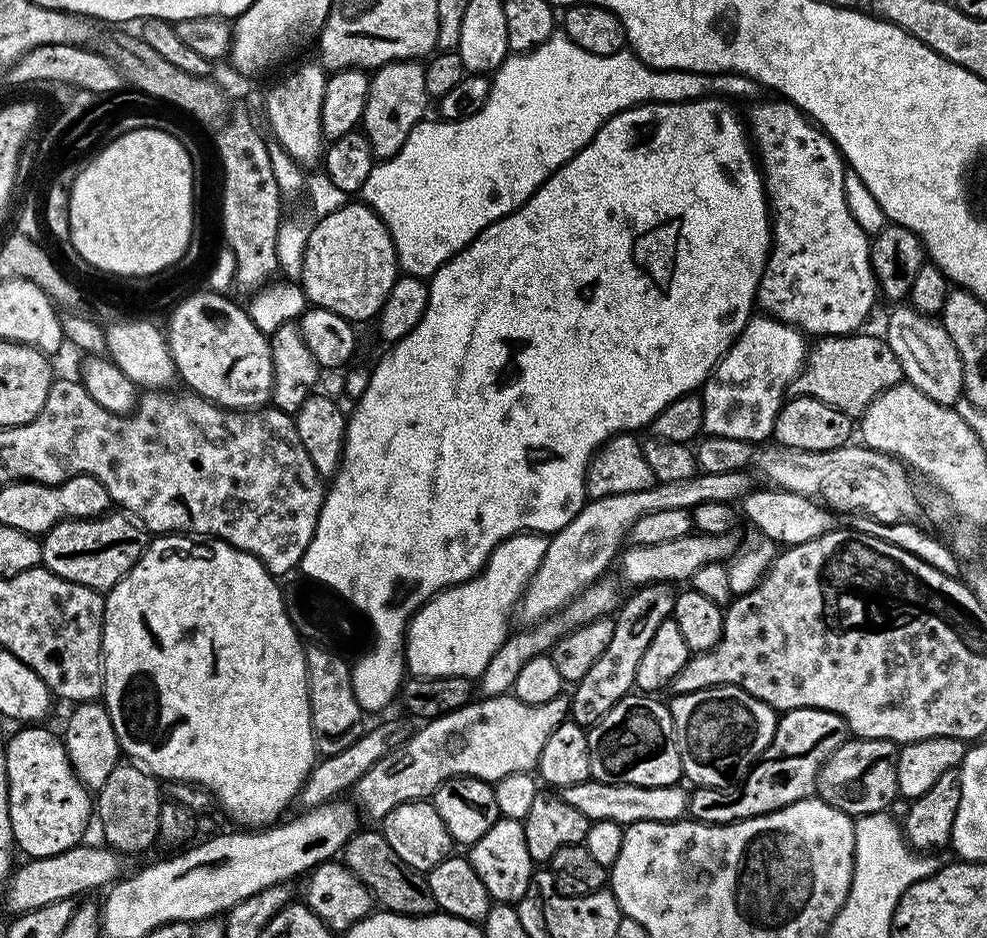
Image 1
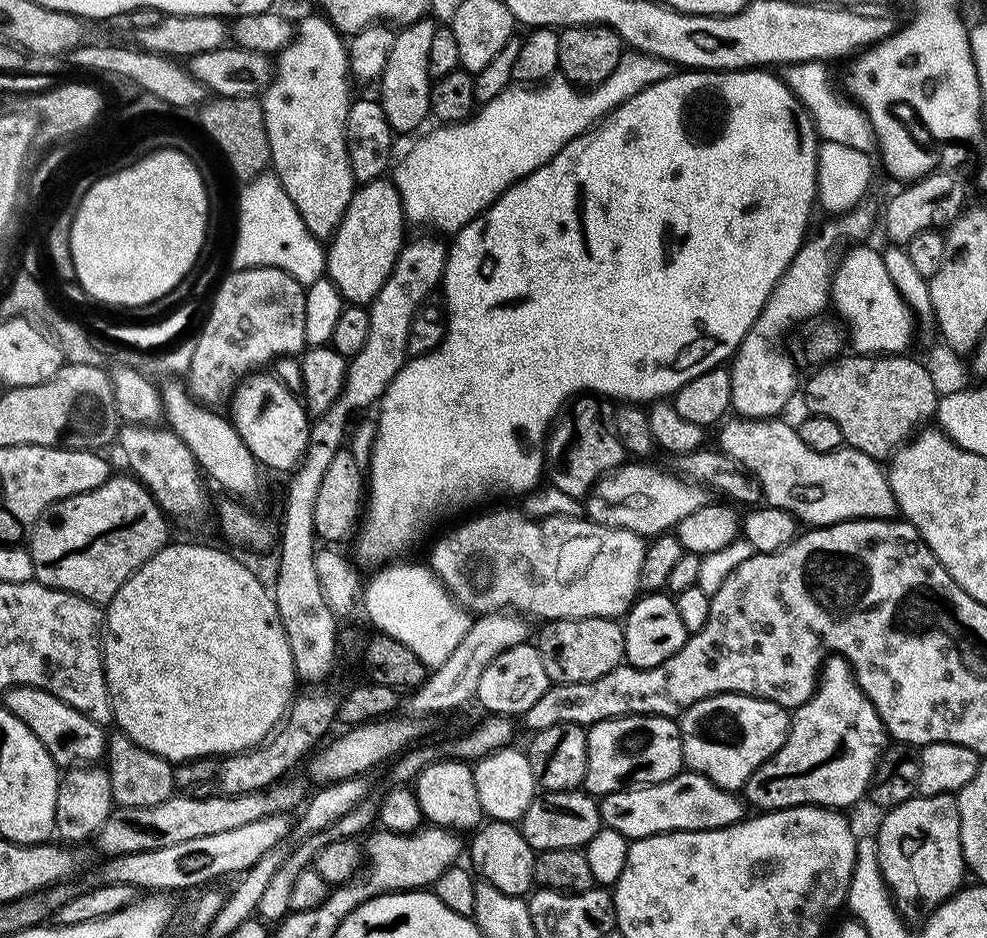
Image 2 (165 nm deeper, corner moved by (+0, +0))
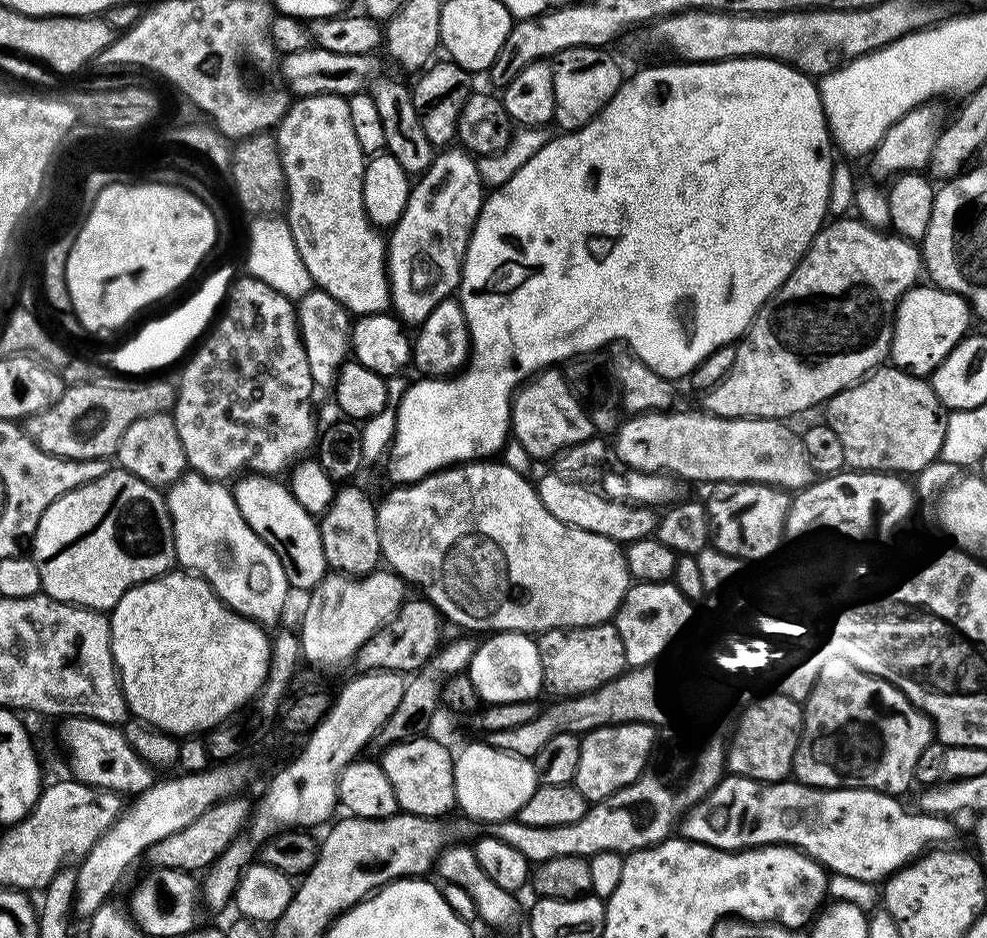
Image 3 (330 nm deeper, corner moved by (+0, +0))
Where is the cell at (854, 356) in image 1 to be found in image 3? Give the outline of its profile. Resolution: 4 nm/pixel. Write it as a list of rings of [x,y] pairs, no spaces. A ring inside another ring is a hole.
[[[881,366],[875,372],[868,373],[857,384],[843,388],[834,394],[823,405],[823,419],[838,434],[842,441],[842,450],[846,454],[846,465],[849,469],[862,472],[895,472],[909,474],[920,472],[932,463],[937,463],[942,442],[946,438],[946,422],[948,412],[942,410],[936,391],[925,377],[913,376],[902,368]]]

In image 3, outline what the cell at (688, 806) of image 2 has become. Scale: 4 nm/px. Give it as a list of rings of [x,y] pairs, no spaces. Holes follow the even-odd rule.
[[[728,774],[684,813],[678,824],[678,832],[680,830],[679,835],[683,839],[727,852],[761,848],[767,844],[788,844],[813,856],[829,873],[858,878],[875,885],[887,880],[905,864],[912,863],[931,846],[951,843],[956,834],[956,822],[949,817],[907,812],[900,802],[897,797],[876,792],[872,788],[809,788],[807,784],[792,778],[785,778],[778,784],[762,784],[748,776]]]

